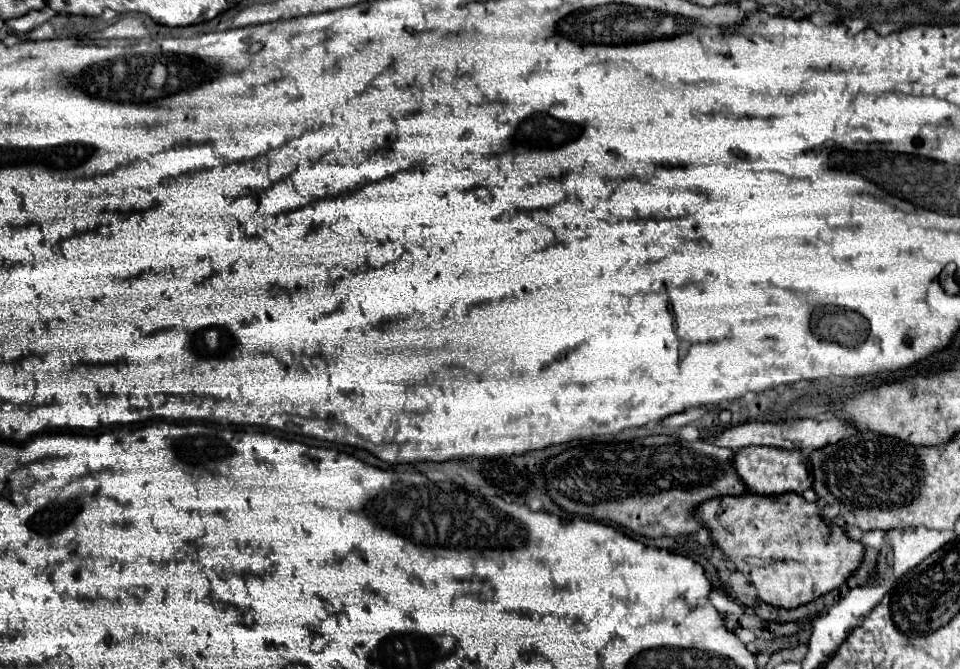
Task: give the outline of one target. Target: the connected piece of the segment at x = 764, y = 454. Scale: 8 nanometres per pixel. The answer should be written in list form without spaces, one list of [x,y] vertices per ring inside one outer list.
[[[747,446],[735,456],[737,474],[747,482],[749,492],[757,494],[785,494],[785,492],[805,492],[811,488],[809,478],[809,458],[801,450],[785,450],[775,446]]]

